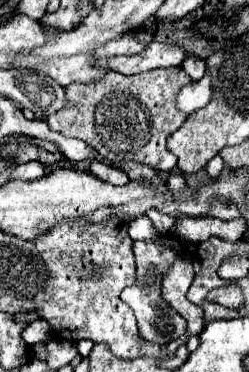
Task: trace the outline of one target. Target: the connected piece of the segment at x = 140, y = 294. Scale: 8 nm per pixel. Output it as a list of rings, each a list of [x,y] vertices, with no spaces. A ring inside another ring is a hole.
[[[160,282],[124,288],[120,300],[134,310],[140,336],[148,342],[166,346],[186,332],[186,320],[160,298]]]

